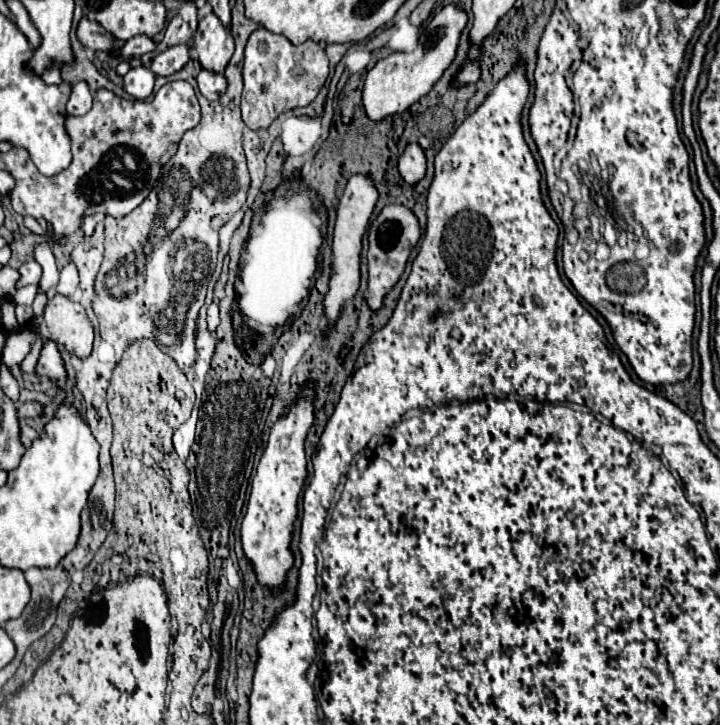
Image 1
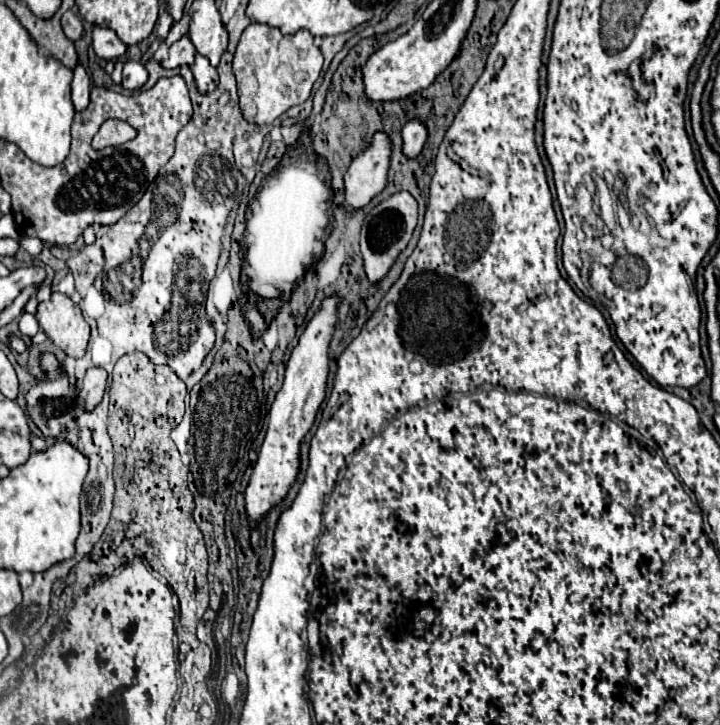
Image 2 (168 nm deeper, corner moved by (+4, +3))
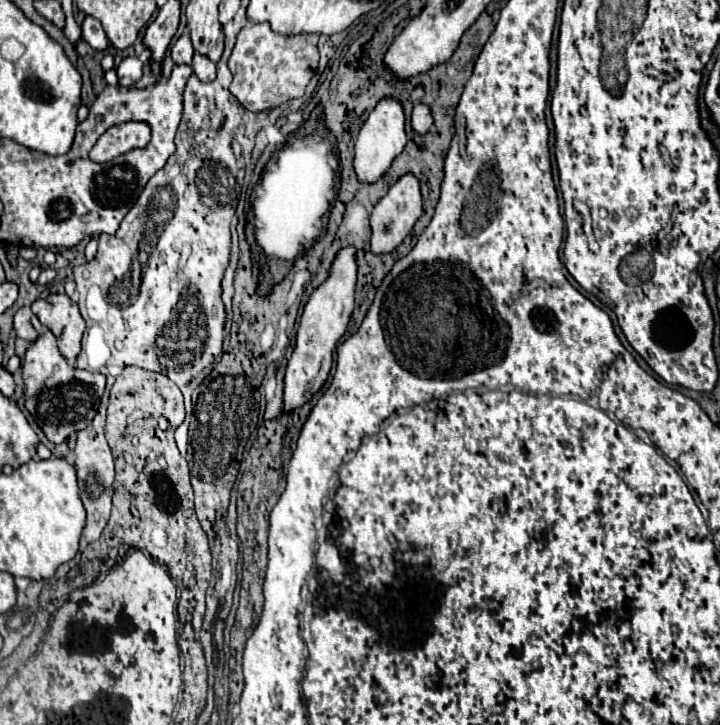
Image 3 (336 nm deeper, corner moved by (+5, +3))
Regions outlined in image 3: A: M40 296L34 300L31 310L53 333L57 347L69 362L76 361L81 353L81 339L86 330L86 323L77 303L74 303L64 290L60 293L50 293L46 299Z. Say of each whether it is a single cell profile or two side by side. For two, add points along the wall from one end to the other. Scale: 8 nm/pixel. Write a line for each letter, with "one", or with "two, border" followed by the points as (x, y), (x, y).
A: one

